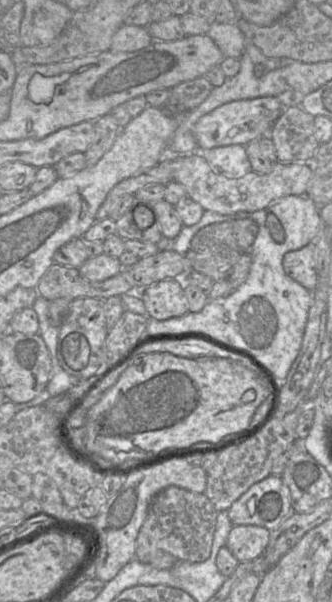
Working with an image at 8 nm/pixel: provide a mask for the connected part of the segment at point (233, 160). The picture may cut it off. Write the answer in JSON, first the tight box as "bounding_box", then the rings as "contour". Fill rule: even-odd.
{"bounding_box":[194,145,252,179],"contour":[[[227,145],[208,150],[197,149],[194,154],[202,156],[219,174],[229,179],[239,179],[252,171],[243,145]]]}

